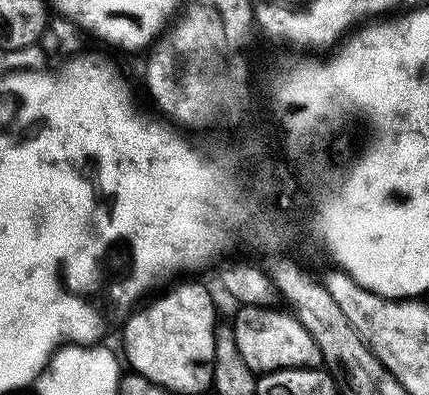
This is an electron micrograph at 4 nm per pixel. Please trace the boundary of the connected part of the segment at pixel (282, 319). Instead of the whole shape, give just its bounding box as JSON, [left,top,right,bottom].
[232,306,322,373]

